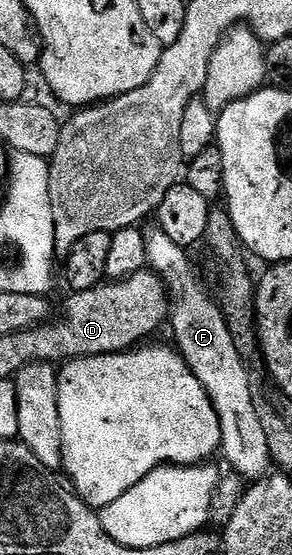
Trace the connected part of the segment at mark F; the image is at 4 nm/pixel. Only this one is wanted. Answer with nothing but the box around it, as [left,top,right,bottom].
[143,225,273,481]

